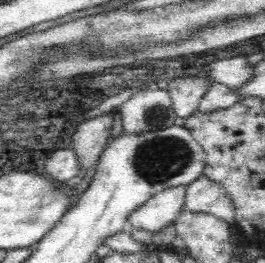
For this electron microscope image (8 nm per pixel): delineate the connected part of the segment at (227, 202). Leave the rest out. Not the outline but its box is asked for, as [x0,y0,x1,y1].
[181,175,234,224]

